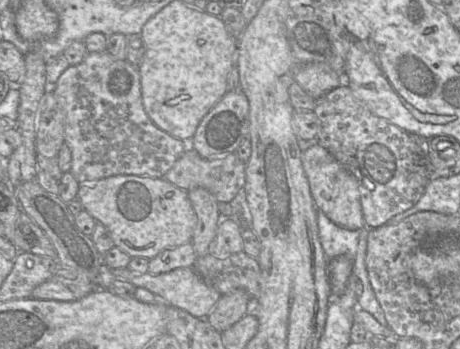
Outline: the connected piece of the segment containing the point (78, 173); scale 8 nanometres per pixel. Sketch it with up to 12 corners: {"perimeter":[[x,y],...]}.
{"perimeter":[[89,52],[50,90],[79,183],[161,178],[187,149],[138,67]]}

